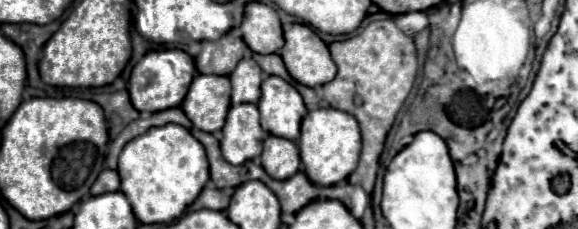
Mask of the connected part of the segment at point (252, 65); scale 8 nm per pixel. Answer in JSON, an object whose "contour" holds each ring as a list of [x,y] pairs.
{"contour":[[[252,58],[240,60],[236,70],[228,78],[232,82],[232,104],[242,104],[242,102],[256,104],[258,102],[262,70]]]}

